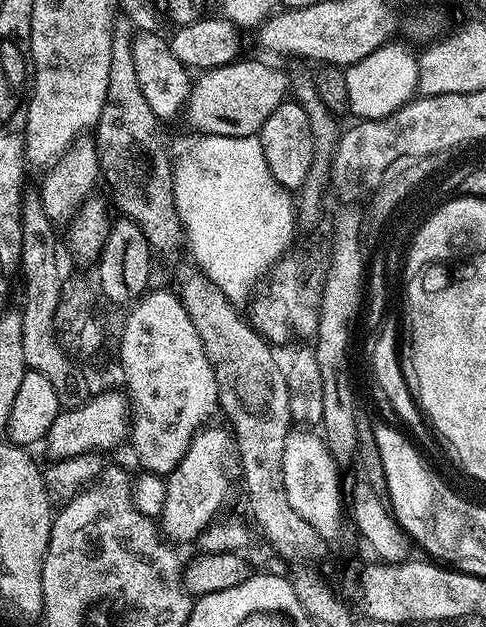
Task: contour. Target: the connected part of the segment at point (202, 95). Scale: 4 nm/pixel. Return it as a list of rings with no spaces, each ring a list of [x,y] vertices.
[[[238,58],[232,64],[202,71],[192,81],[183,117],[197,134],[207,136],[257,136],[271,110],[287,99],[287,76],[261,60]]]

